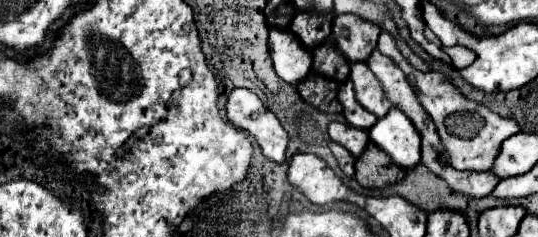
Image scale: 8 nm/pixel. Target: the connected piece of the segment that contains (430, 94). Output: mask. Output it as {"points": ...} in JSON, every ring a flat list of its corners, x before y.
{"points":[[389,33,379,35,379,51,383,55,391,57,391,61,395,61,399,65,399,69,405,73,405,77,409,79,411,87,417,93,419,103,423,105,423,109,429,113,429,117,433,119,433,123,437,127,447,163,459,171,489,171,495,155,499,153,501,143,505,139,509,139,511,135,519,133,517,123,511,119,499,117,497,113,493,113,485,105,465,99,441,73,435,73,435,71,421,73,421,71,413,69,407,63,407,59,399,53,399,49,395,47,395,41,391,39]]}

